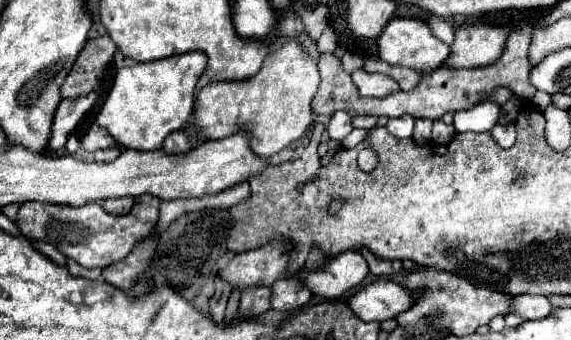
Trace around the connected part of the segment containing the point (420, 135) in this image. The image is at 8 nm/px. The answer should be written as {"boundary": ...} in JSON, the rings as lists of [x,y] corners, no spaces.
{"boundary":[[[416,119],[412,139],[416,143],[428,143],[430,141],[430,131],[432,131],[432,123],[434,123],[432,119]]]}

